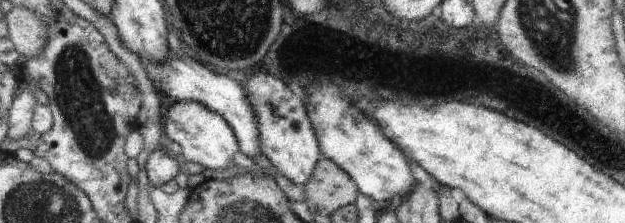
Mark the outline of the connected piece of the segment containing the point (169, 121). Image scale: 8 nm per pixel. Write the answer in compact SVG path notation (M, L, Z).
M170 100L164 107L163 125L166 137L181 146L181 158L197 162L204 169L229 168L232 156L241 150L232 125L219 113L193 100Z

